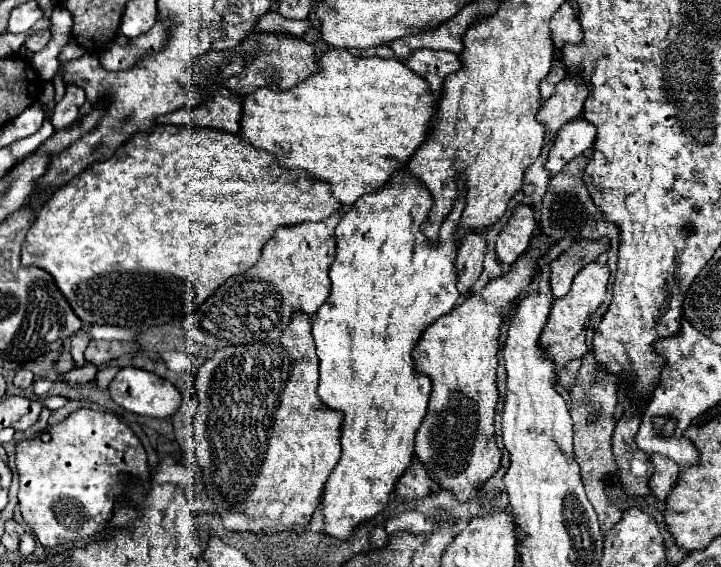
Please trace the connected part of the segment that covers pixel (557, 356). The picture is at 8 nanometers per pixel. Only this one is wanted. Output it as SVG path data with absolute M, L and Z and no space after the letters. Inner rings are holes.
M599 260L589 262L573 280L573 286L567 296L559 298L551 306L549 320L545 324L545 330L541 334L541 346L551 354L557 368L563 368L573 358L583 358L587 354L585 334L587 334L587 322L589 316L601 306L607 292L607 280L609 280L609 266L601 264Z

